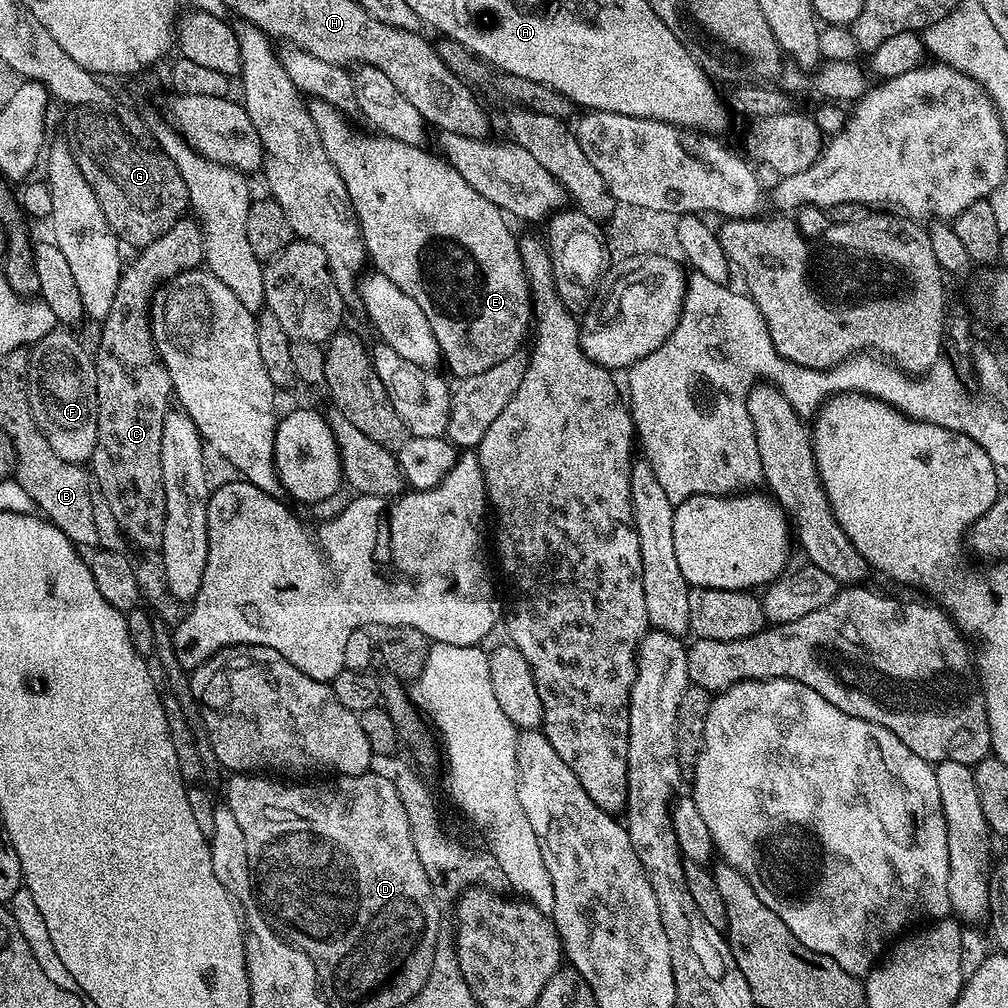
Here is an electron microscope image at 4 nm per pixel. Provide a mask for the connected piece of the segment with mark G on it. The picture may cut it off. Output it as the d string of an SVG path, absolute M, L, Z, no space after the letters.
M76 106L69 112L72 113L64 120L68 149L78 162L78 170L82 170L82 178L86 178L90 190L94 190L94 198L98 198L98 206L102 206L102 214L106 214L113 234L125 245L133 244L136 250L162 238L162 234L166 234L166 230L170 230L170 226L174 226L190 208L188 187L182 182L182 174L178 174L178 166L163 151L147 152L139 148L136 145L139 143L129 136L115 115L107 116L104 110L92 106Z

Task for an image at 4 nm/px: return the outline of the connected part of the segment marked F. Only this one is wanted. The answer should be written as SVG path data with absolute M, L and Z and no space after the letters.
M57 330L46 334L37 344L31 345L28 357L28 397L34 422L42 430L50 450L71 464L87 465L94 454L98 442L98 378L96 362L91 351L88 352L71 336L71 331Z

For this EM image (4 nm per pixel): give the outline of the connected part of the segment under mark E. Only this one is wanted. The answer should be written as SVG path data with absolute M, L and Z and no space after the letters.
M309 99L307 106L309 114L314 120L314 125L317 126L322 146L325 147L330 162L334 164L338 174L341 175L342 182L345 183L346 192L361 226L367 259L370 261L371 267L377 273L390 278L390 281L394 282L398 289L404 290L406 294L414 298L415 302L418 302L423 313L426 314L427 321L430 322L434 338L437 339L440 347L443 363L446 366L448 363L449 370L456 375L456 378L480 374L482 371L496 366L498 362L505 361L510 355L520 350L525 343L526 337L529 335L530 325L534 320L532 315L532 294L528 290L528 275L524 272L524 263L520 257L520 246L517 237L515 235L512 237L512 232L508 229L507 222L509 223L509 221L506 219L505 213L501 212L498 206L494 206L494 202L486 202L486 198L482 198L482 194L478 194L478 190L474 190L474 186L470 186L470 182L466 182L456 170L451 168L447 160L436 154L431 156L426 150L427 147L419 144L398 142L389 136L369 134L367 131L364 131L365 133L355 132L348 125L349 117L341 112L340 109L330 106L330 102L325 100Z

